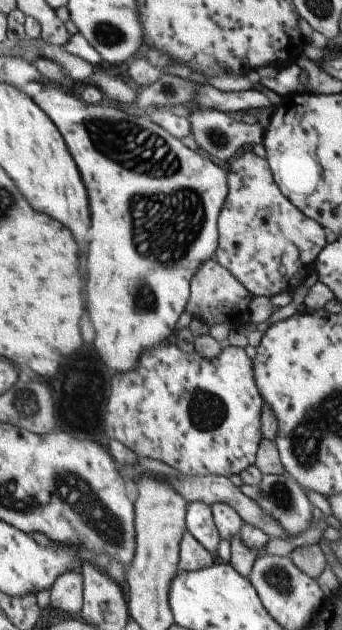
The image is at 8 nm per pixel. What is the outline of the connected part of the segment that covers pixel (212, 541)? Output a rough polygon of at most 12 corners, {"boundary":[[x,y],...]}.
{"boundary":[[207,502],[188,504],[187,528],[216,554],[223,536]]}

